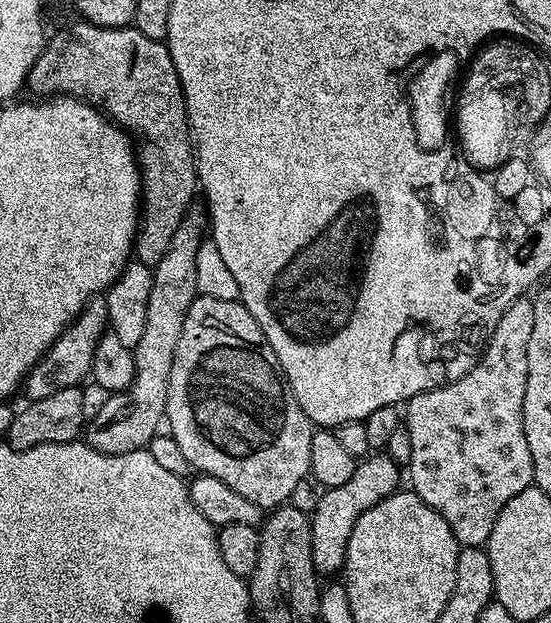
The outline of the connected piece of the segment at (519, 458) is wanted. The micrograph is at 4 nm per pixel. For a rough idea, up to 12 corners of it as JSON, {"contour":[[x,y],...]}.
{"contour":[[528,297],[477,363],[410,398],[411,489],[484,547],[534,485]]}

